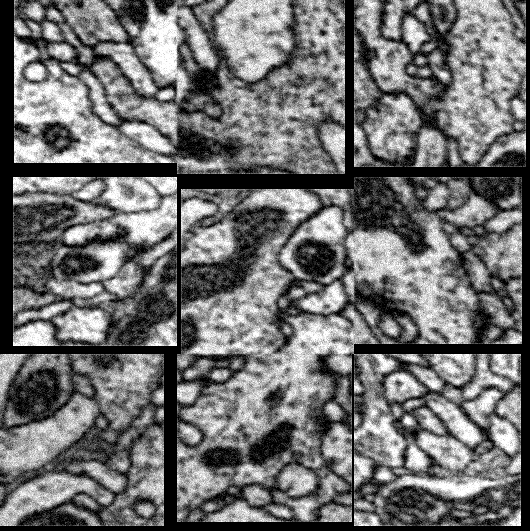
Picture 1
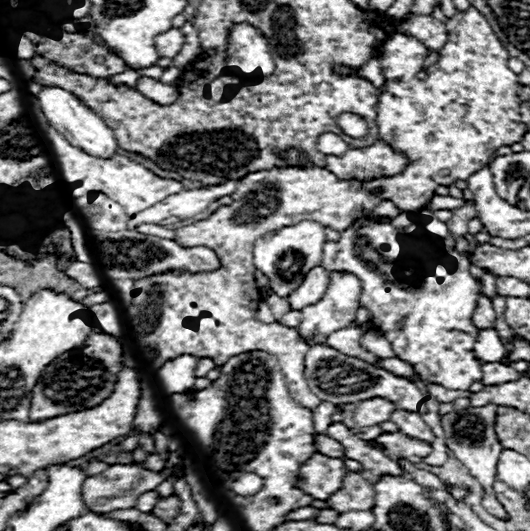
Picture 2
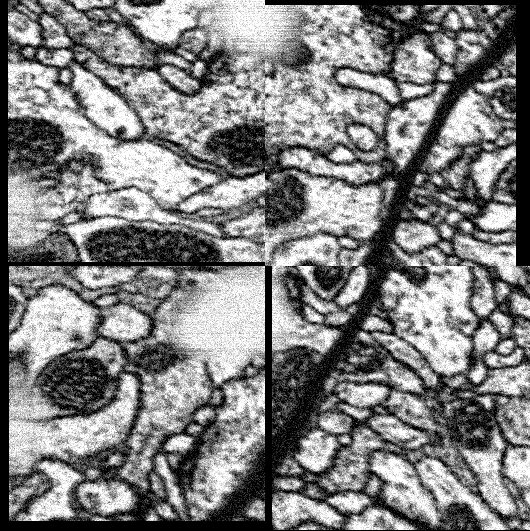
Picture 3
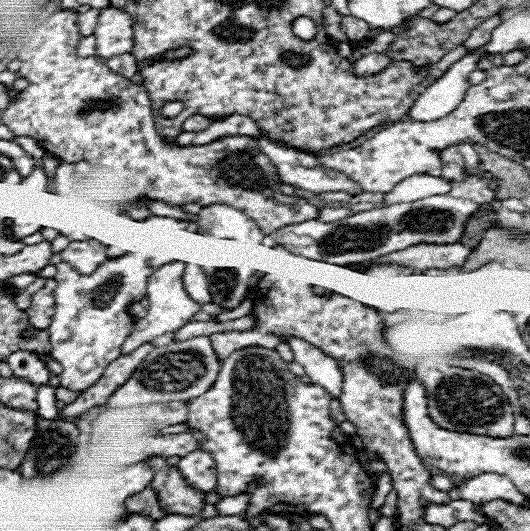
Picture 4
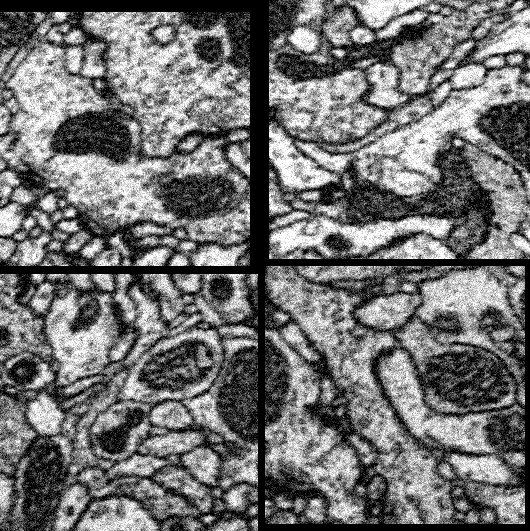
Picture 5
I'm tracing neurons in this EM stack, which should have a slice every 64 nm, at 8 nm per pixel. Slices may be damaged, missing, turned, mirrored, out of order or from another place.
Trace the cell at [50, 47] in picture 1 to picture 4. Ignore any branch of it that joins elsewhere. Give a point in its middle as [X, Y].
[230, 10]

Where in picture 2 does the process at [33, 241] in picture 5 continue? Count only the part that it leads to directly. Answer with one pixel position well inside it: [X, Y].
[529, 265]

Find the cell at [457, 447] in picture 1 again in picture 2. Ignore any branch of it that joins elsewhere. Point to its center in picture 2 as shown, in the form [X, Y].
[398, 447]

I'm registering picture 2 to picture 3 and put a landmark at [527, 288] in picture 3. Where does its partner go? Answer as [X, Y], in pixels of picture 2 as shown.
[525, 299]

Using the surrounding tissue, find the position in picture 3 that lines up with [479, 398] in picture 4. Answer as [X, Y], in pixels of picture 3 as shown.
[63, 379]

